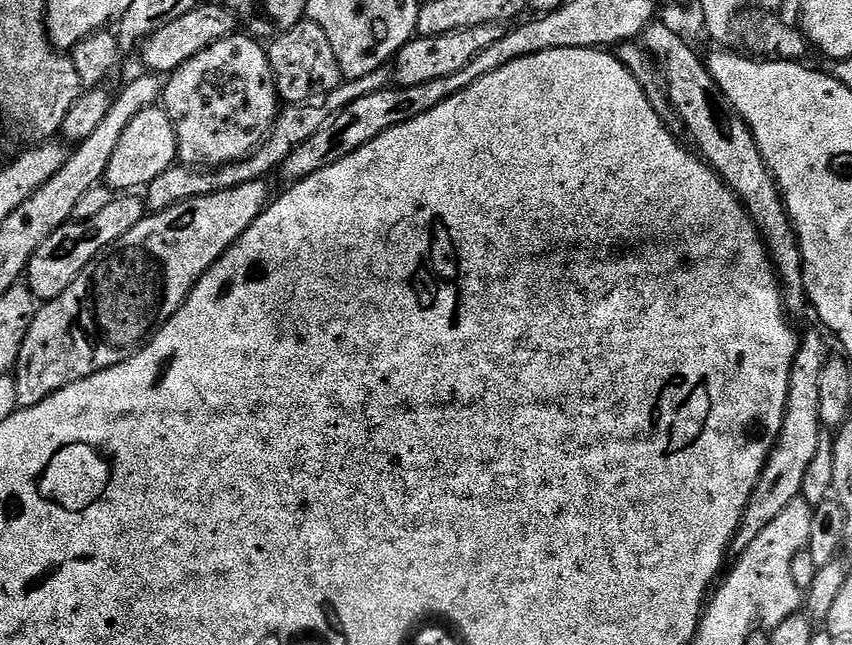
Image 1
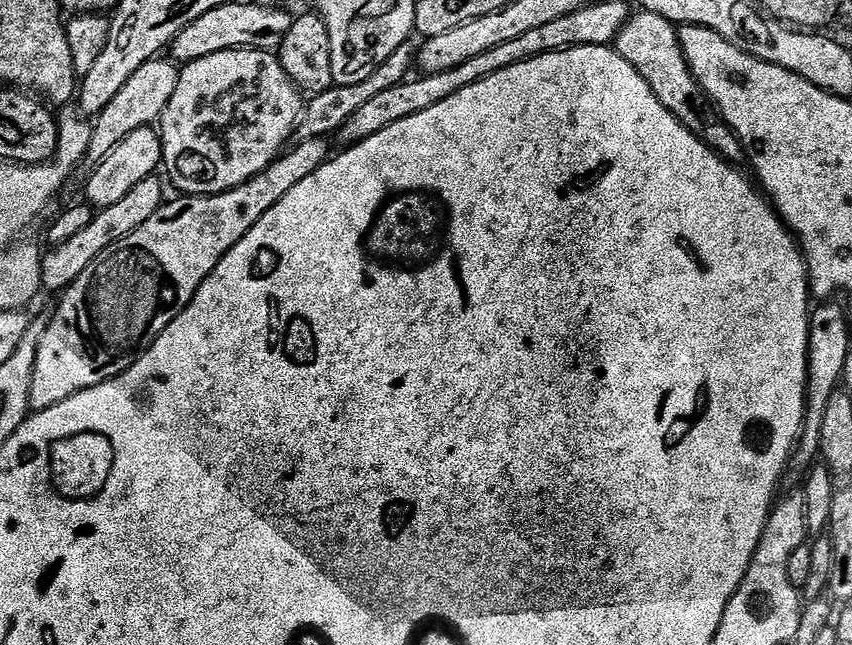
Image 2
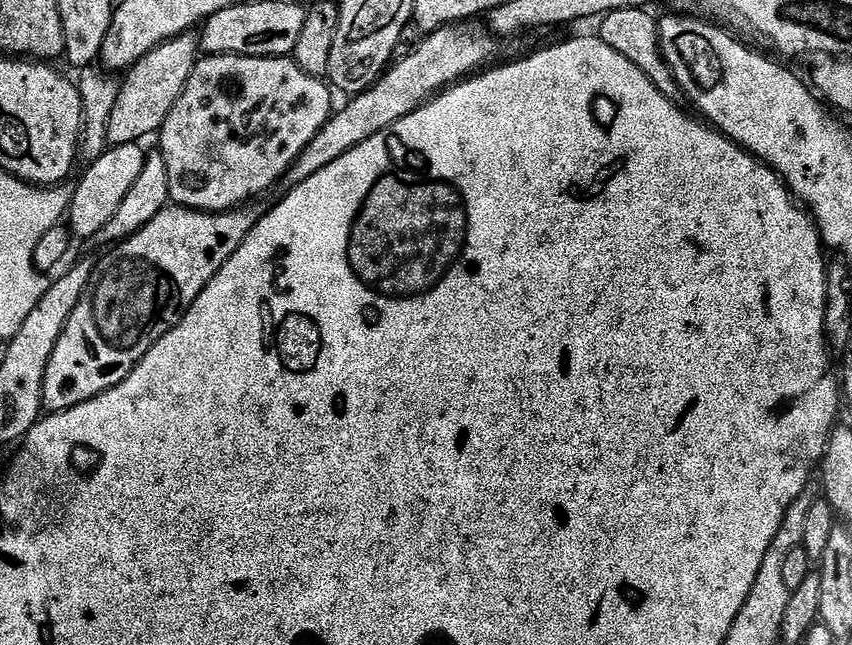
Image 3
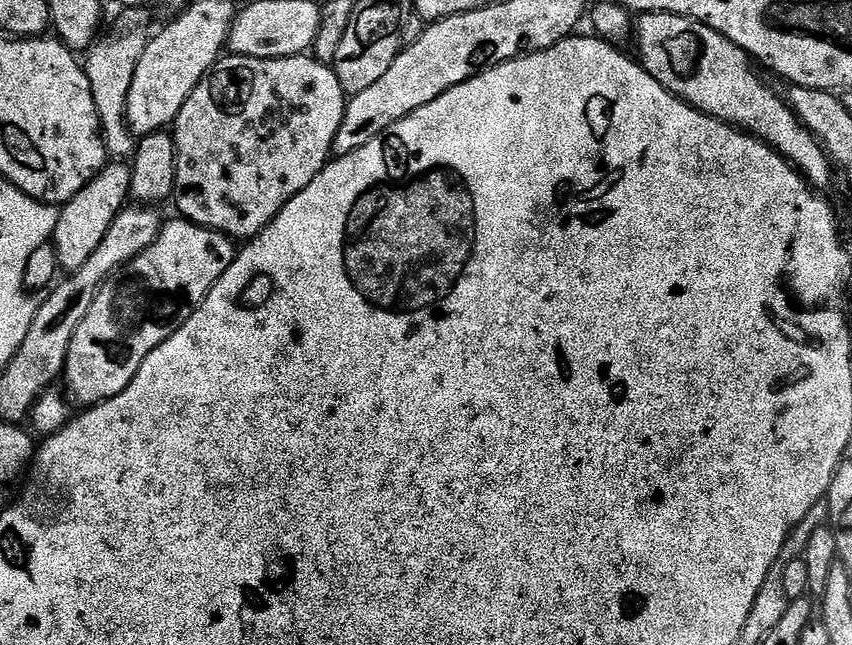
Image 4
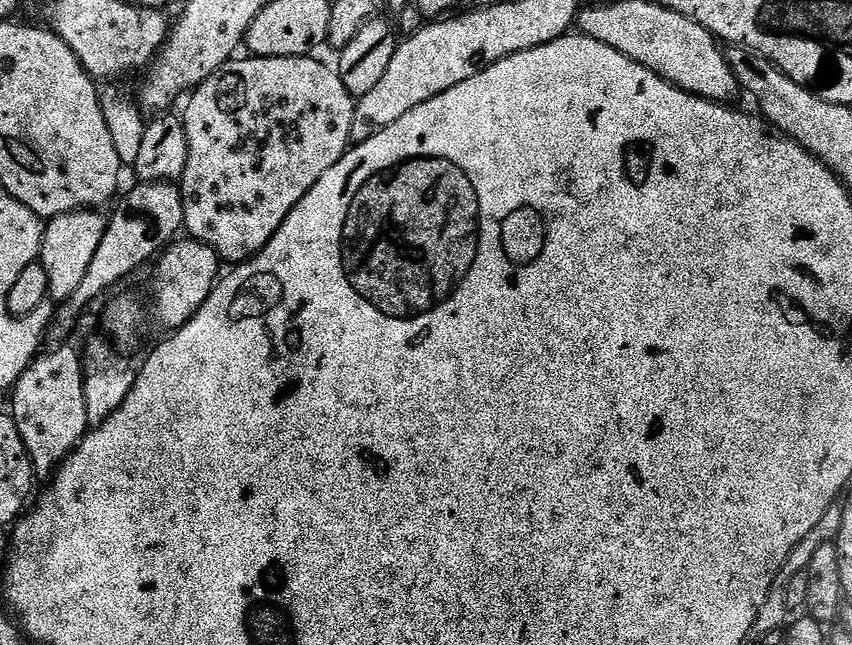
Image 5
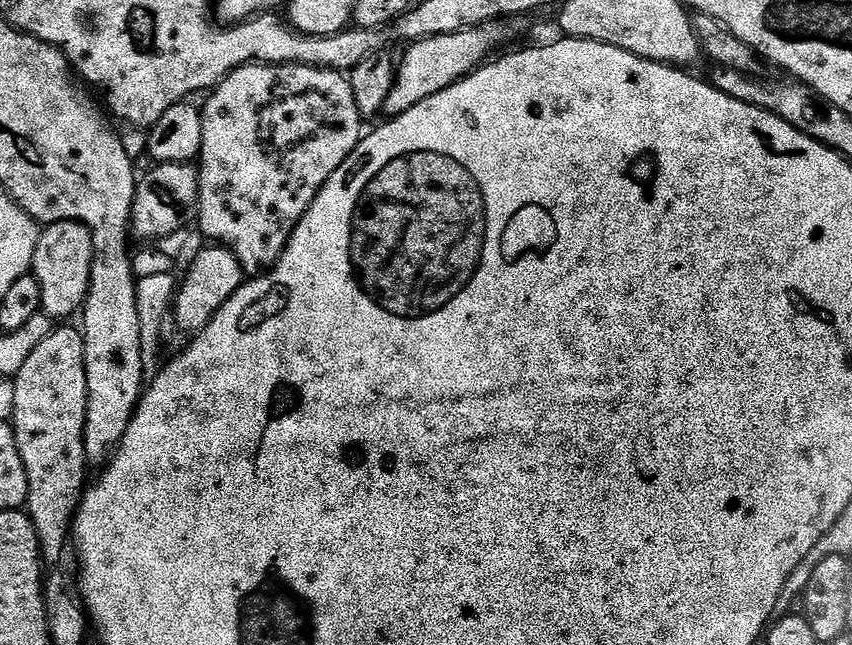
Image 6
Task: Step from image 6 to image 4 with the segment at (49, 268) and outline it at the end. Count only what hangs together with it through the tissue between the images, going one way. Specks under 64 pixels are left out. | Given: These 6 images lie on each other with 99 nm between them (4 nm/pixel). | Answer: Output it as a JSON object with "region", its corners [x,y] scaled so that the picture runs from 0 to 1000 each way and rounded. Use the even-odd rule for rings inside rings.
{"region":[[[128,251],[106,284],[96,288],[96,295],[92,295],[92,301],[87,301],[87,307],[82,307],[73,318],[68,350],[59,377],[66,388],[67,411],[76,423],[92,420],[106,402],[106,394],[115,388],[120,369],[124,369],[124,357],[129,357],[129,344],[134,344],[136,333],[146,327],[154,302],[154,259],[146,251]]]}

